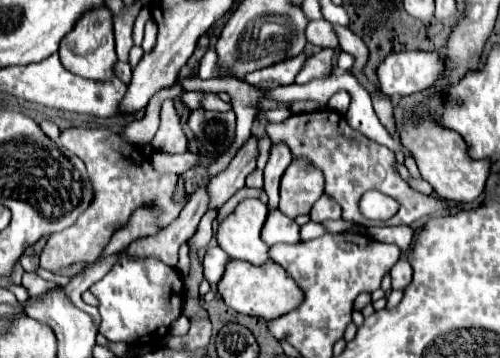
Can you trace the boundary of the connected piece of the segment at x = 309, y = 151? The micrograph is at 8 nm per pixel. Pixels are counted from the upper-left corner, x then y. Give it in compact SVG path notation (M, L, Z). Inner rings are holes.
M323 109L323 111L311 111L311 113L297 113L291 115L283 123L271 123L267 127L267 135L271 141L285 141L293 153L293 157L307 157L315 167L319 167L325 173L325 193L331 195L341 207L343 207L343 219L355 221L363 227L373 225L411 225L413 221L437 215L439 209L447 209L447 203L437 197L427 197L417 191L413 191L395 171L395 155L387 147L367 139L363 133L351 129L343 115ZM377 189L401 203L401 209L395 217L387 221L371 221L361 215L359 211L359 199L363 191Z

